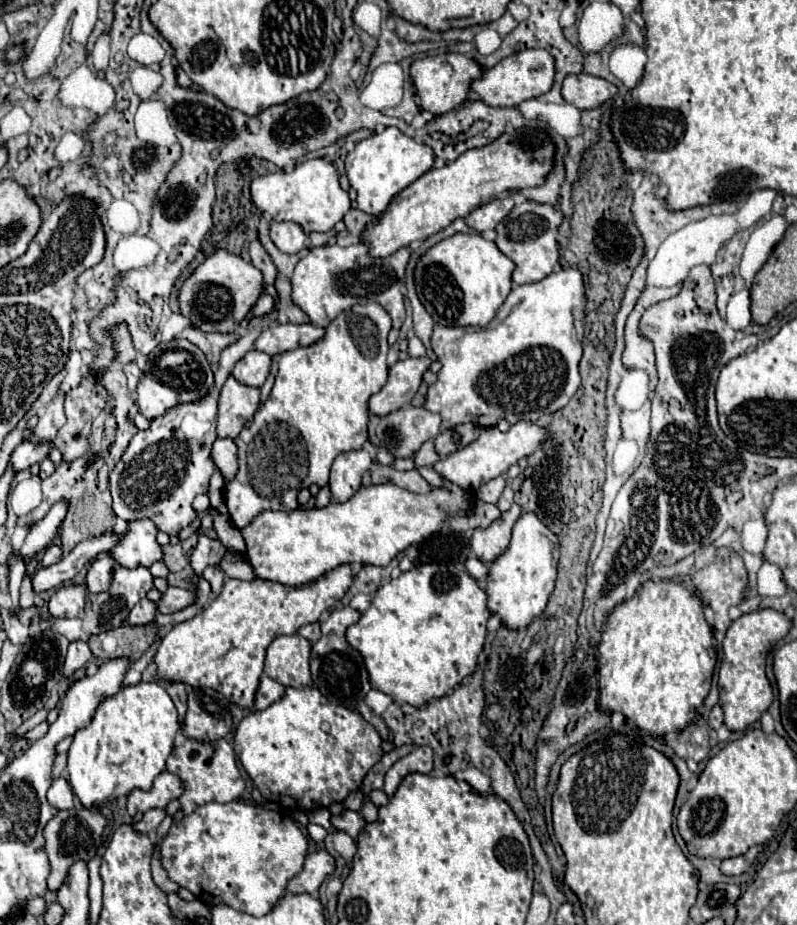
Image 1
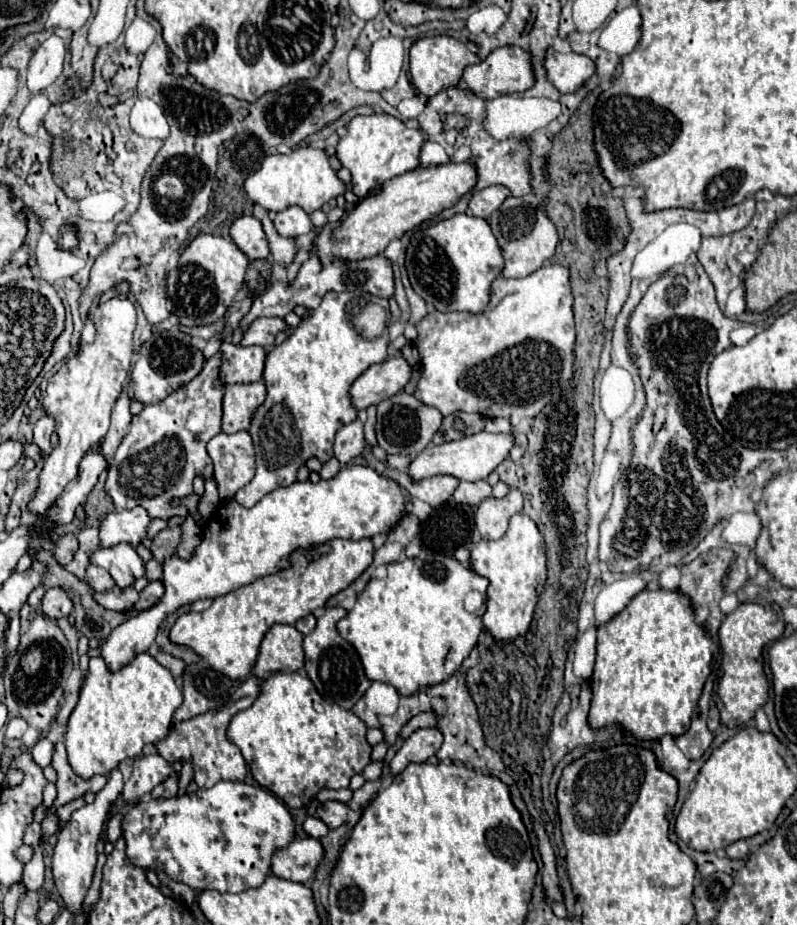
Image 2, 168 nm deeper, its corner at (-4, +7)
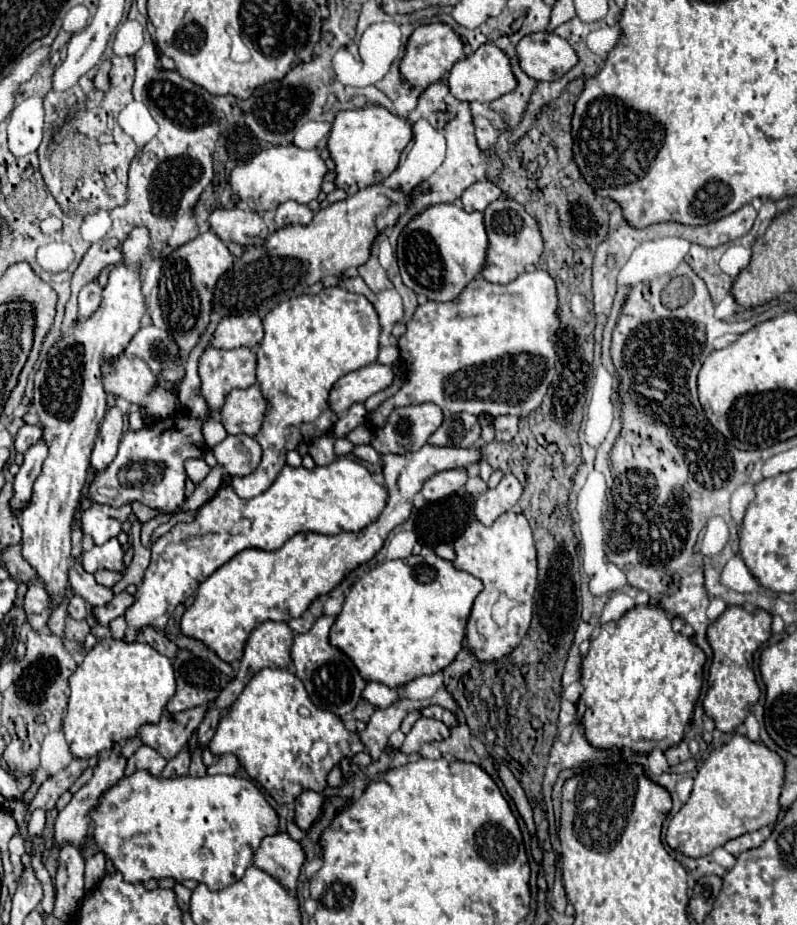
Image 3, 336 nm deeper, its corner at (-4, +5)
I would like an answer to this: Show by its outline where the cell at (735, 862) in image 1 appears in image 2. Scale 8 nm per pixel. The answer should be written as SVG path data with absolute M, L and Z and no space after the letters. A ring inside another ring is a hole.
M739 840L739 842L733 842L731 846L727 846L725 852L731 860L743 860L749 854L749 846L745 840Z

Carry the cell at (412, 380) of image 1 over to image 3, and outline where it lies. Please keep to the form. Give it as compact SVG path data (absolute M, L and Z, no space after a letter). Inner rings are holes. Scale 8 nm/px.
M379 362L353 370L333 384L329 394L329 408L335 414L345 412L351 404L365 402L371 394L387 388L391 382L393 382L391 366L383 366Z

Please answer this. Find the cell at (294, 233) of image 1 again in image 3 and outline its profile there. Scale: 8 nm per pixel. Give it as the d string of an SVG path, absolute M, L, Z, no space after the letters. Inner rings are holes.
M283 202L277 210L275 210L275 224L279 228L287 226L287 224L309 224L313 220L313 212L307 204L299 204L299 202Z

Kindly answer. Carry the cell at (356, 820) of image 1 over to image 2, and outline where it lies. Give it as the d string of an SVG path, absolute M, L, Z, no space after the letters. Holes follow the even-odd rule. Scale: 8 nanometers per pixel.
M325 802L317 808L317 816L329 826L329 828L339 828L341 824L347 822L349 806L343 802Z

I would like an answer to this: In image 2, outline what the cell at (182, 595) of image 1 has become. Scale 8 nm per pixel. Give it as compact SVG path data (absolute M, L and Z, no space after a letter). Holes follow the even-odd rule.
M151 582L143 592L139 602L135 604L137 610L147 610L151 606L155 606L155 602L159 602L159 598L163 598L163 582Z

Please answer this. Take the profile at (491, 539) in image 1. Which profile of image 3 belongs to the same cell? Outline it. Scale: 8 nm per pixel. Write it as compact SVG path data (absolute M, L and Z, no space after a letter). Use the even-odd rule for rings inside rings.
M505 474L495 488L489 488L477 498L475 502L477 520L483 522L485 526L491 526L497 520L497 516L511 510L517 504L521 492L523 486L519 484L519 480L513 474Z

